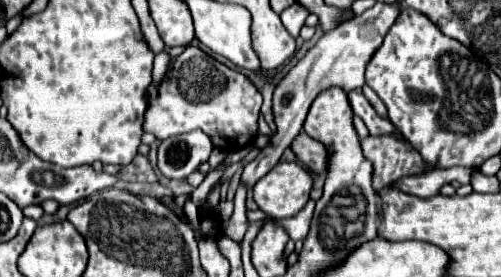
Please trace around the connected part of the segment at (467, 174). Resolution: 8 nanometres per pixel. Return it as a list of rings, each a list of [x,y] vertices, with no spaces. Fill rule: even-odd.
[[[452,167],[452,169],[434,169],[430,173],[416,173],[416,175],[408,175],[408,177],[400,177],[394,185],[410,195],[416,197],[434,197],[438,195],[438,189],[444,183],[450,181],[460,181],[462,185],[470,183],[474,169],[466,169],[466,167]]]

